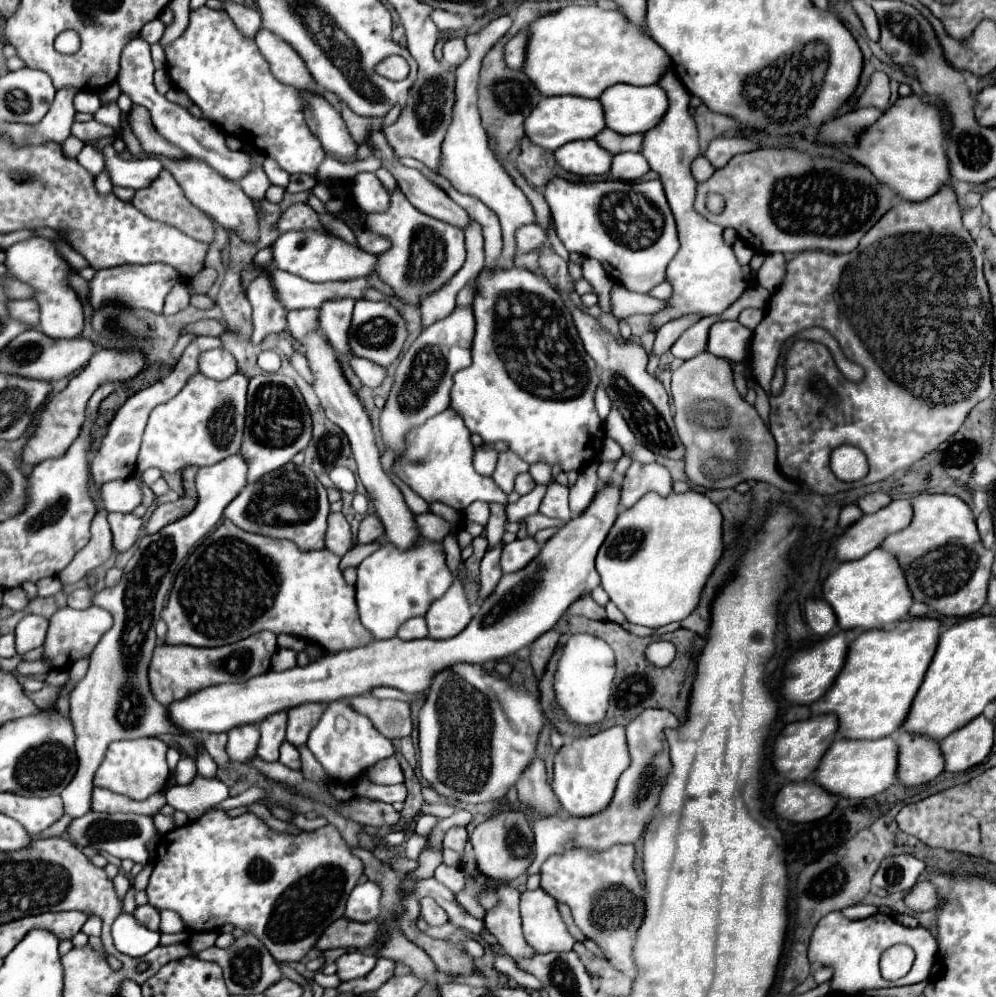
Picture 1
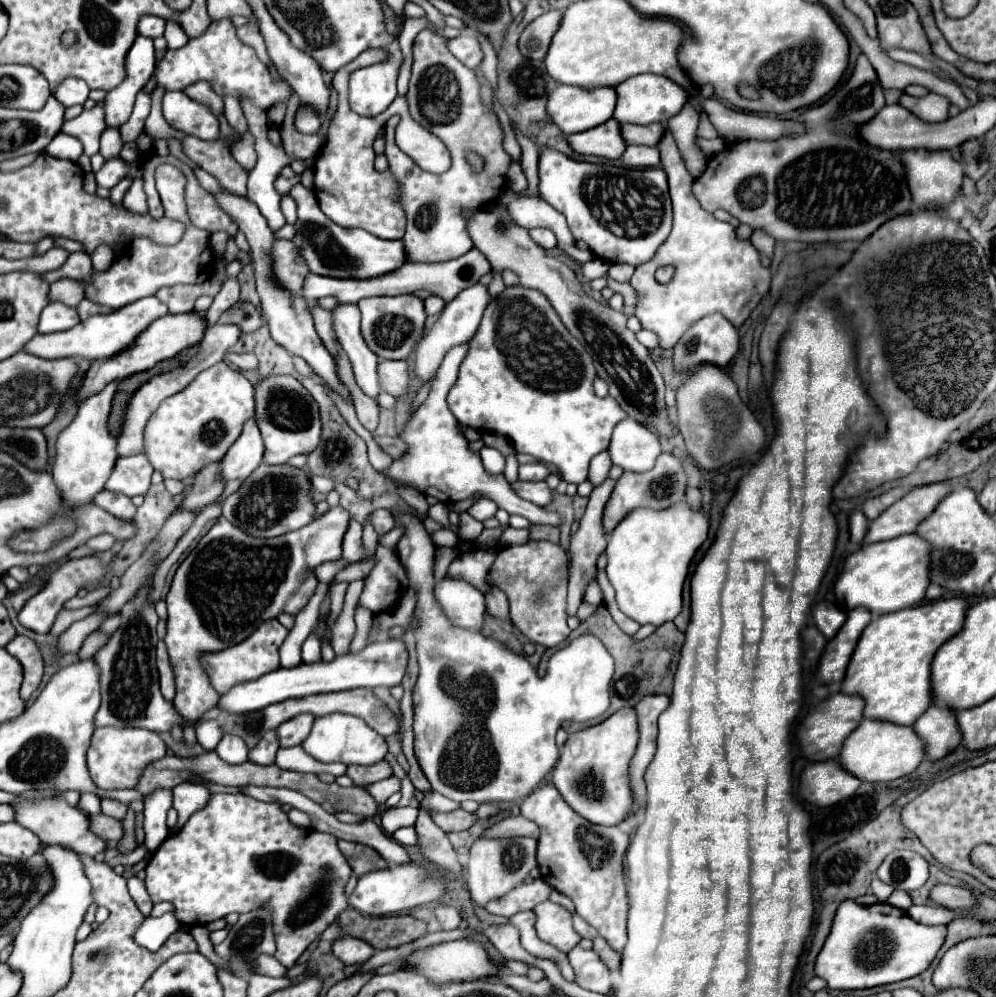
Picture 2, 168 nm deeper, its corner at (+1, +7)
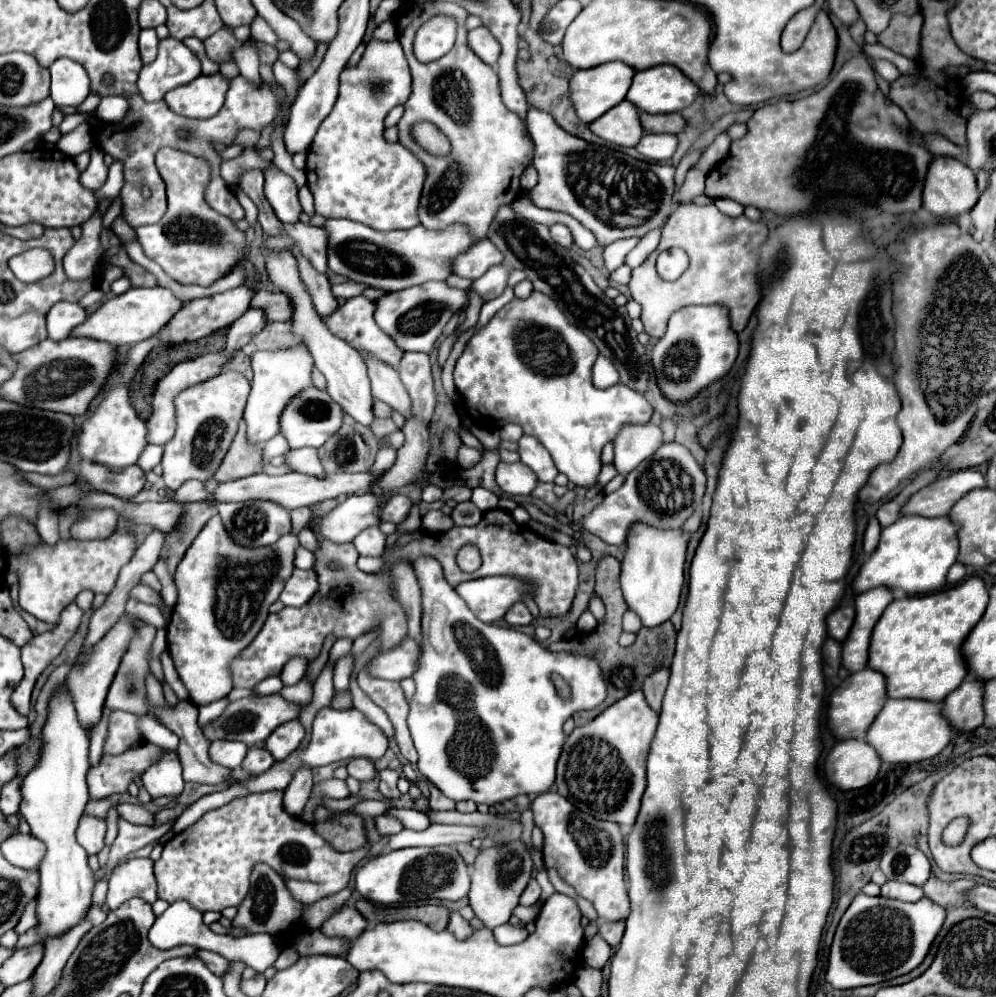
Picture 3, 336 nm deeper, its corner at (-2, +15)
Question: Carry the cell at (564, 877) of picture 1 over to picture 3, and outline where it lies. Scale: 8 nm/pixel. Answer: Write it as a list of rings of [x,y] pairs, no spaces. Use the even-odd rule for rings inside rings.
[[[556,791],[538,795],[532,801],[532,811],[534,823],[544,833],[542,857],[546,869],[556,869],[580,897],[588,899],[594,905],[602,921],[626,921],[630,915],[630,901],[622,879],[626,845],[620,833],[620,825],[582,813]]]

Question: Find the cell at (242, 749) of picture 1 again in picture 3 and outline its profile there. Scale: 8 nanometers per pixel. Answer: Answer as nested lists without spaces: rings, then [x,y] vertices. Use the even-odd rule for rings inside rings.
[[[212,741],[210,745],[210,759],[218,765],[234,769],[242,763],[246,755],[246,745],[240,741]]]

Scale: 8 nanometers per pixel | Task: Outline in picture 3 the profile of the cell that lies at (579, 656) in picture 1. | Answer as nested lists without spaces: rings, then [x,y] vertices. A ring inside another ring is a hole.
[[[422,555],[418,559],[412,561],[420,591],[422,591],[422,655],[420,655],[420,663],[418,669],[414,671],[412,679],[416,683],[416,693],[410,701],[410,715],[408,715],[408,725],[410,725],[410,733],[414,739],[414,747],[420,755],[418,759],[418,771],[420,775],[424,775],[428,781],[432,781],[446,797],[454,799],[454,801],[462,801],[462,799],[472,799],[474,803],[486,803],[486,805],[494,805],[500,803],[504,799],[512,799],[516,795],[530,795],[530,793],[544,793],[552,787],[554,779],[556,779],[556,761],[562,753],[562,745],[564,745],[564,733],[562,733],[562,725],[568,717],[572,717],[578,711],[586,711],[586,709],[594,709],[598,707],[604,699],[606,699],[606,681],[602,677],[602,667],[598,663],[598,659],[588,657],[588,655],[578,655],[578,653],[570,653],[570,651],[560,651],[560,653],[550,653],[546,651],[542,645],[538,645],[538,641],[534,641],[532,637],[514,631],[510,627],[498,627],[494,623],[480,623],[480,619],[474,617],[474,613],[464,605],[464,601],[456,595],[456,591],[452,589],[452,585],[448,585],[448,581],[444,581],[444,573],[440,563],[434,557]],[[558,673],[568,685],[570,685],[570,697],[560,697],[556,687],[550,681],[550,675]],[[510,691],[520,691],[520,703],[516,707],[516,717],[514,717],[514,725],[516,725],[516,757],[510,757]]]

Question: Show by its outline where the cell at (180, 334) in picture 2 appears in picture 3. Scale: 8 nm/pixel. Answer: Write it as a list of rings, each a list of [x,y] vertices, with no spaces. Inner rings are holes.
[[[240,285],[232,291],[214,295],[214,297],[206,297],[206,299],[192,299],[188,303],[184,303],[180,307],[180,311],[172,317],[172,321],[168,321],[168,325],[164,325],[158,333],[156,339],[160,345],[176,345],[176,343],[184,343],[184,341],[198,341],[222,327],[228,327],[232,321],[236,321],[240,315],[244,315],[248,311],[248,301],[252,297],[252,285]]]

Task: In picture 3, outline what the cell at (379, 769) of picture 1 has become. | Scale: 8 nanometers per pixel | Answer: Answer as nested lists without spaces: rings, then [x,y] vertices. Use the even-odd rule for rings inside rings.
[[[352,759],[348,765],[348,775],[358,781],[370,781],[376,777],[376,765],[370,759]]]

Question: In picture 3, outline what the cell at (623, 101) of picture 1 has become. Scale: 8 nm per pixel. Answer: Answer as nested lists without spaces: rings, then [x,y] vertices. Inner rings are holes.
[[[656,65],[638,71],[626,99],[644,113],[674,113],[688,107],[698,89],[674,65]]]

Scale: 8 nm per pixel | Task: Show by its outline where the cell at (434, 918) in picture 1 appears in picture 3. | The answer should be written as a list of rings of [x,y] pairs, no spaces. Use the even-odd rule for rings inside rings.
[[[452,911],[452,913],[450,913],[450,921],[448,921],[448,931],[454,933],[456,937],[464,939],[464,937],[468,937],[468,933],[472,933],[474,929],[470,927],[470,923],[468,923],[458,911]]]

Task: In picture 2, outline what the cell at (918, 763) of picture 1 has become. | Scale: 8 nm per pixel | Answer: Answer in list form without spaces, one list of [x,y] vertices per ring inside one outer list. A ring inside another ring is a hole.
[[[931,705],[913,725],[919,737],[925,741],[927,759],[943,759],[955,747],[961,745],[961,729],[955,719],[955,711],[941,705]]]

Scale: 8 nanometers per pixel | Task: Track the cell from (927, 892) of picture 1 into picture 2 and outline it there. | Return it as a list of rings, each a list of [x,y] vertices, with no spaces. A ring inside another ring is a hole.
[[[935,885],[931,889],[931,899],[947,909],[973,909],[977,905],[977,899],[969,889],[953,885]]]

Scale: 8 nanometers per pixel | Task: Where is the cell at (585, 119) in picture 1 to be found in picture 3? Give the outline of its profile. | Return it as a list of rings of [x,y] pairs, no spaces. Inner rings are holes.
[[[612,61],[608,65],[598,65],[596,69],[574,71],[568,91],[570,91],[570,103],[572,103],[578,119],[582,123],[592,123],[600,115],[604,115],[608,109],[612,109],[614,105],[624,101],[634,73],[636,71],[628,69],[628,65],[620,65],[620,61]]]

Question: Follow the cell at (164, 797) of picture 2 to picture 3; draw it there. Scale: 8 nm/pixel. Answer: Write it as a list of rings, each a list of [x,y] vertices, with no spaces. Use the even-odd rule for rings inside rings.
[[[168,751],[156,765],[152,765],[144,775],[142,783],[152,799],[158,797],[178,797],[184,789],[182,765],[176,751]]]

